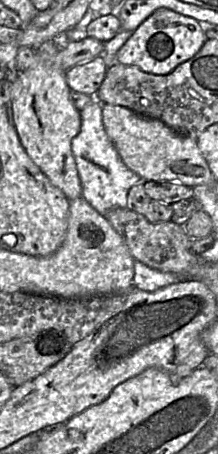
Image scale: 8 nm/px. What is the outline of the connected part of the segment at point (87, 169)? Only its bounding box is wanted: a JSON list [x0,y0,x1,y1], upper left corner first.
[71,95,142,215]

